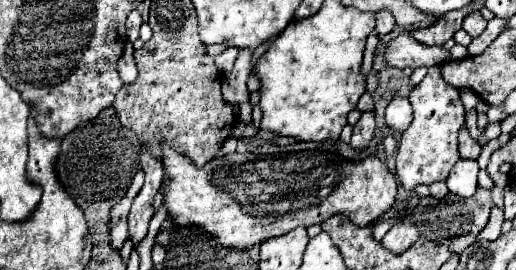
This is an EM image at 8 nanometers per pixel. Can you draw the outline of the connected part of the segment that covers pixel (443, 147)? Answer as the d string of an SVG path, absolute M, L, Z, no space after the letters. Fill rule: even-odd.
M440 66L428 68L424 80L410 92L410 104L414 106L414 120L400 138L396 152L396 176L406 190L414 190L418 184L444 182L454 168L458 154L458 132L464 128L464 106L460 102L460 90L446 84Z

